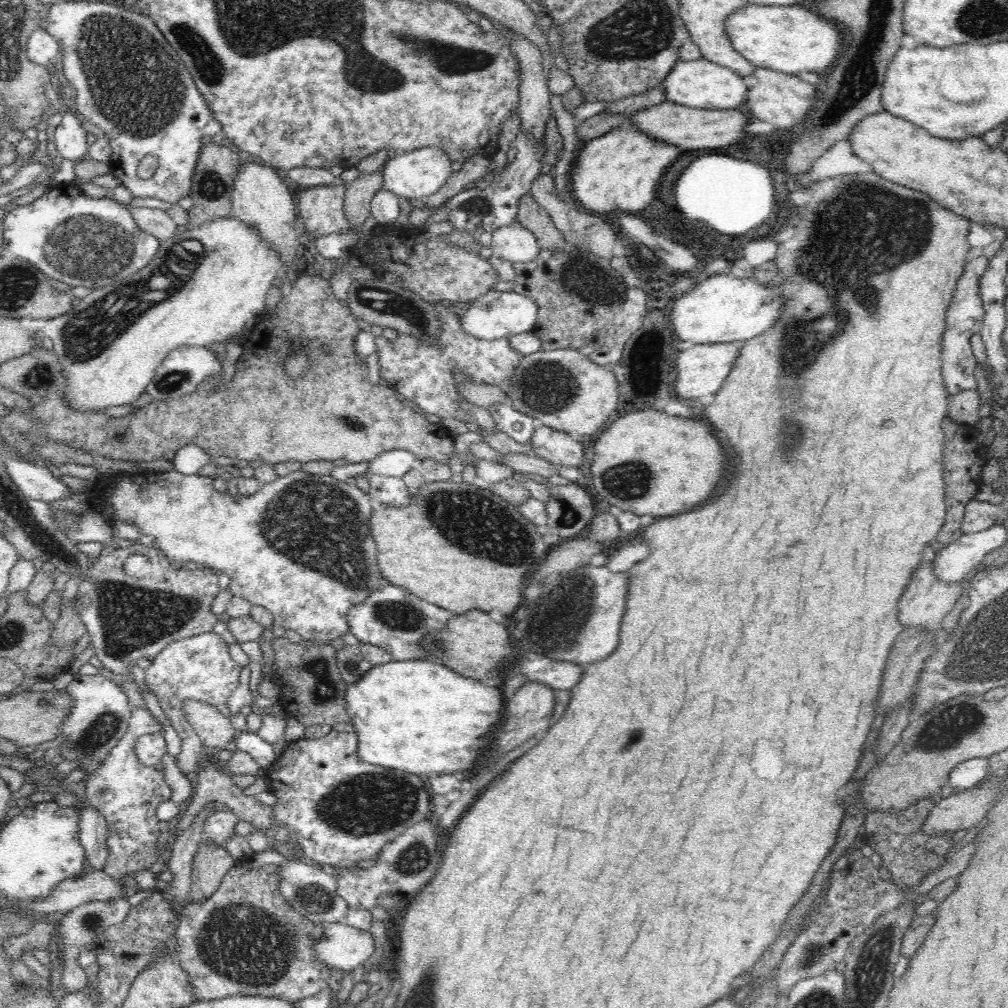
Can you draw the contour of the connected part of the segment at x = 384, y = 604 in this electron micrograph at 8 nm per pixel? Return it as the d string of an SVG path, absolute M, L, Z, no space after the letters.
M388 584L380 590L373 590L368 598L347 612L347 623L351 633L362 643L384 647L394 661L423 659L426 653L419 640L428 633L435 633L447 625L454 612L444 610L436 604L426 602L415 594L395 584Z

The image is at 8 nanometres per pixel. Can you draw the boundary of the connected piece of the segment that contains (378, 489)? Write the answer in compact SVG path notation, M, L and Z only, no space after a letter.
M368 471L364 476L370 481L369 494L375 503L394 507L403 507L409 503L411 499L409 487L402 478L379 476Z

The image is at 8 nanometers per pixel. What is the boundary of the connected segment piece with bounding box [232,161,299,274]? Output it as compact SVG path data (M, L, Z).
M244 161L243 165L239 168L239 171L234 177L233 191L232 191L232 205L233 212L232 214L238 219L248 223L250 227L254 227L262 241L268 241L280 255L280 261L282 261L282 271L281 273L290 270L290 266L296 262L296 254L298 254L298 233L294 230L296 226L296 204L292 199L292 184L287 181L284 174L276 170L273 167L268 167L263 164L258 164L256 162Z

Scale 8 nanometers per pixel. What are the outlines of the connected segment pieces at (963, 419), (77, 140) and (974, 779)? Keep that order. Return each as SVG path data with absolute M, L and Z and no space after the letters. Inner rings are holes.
M978 389L962 390L956 396L949 396L948 417L962 425L975 427L980 419L980 406L983 403Z
M64 112L61 123L55 128L55 145L63 158L76 162L88 157L87 132L74 113Z
M989 757L971 758L957 764L949 774L947 791L964 790L982 783L988 774Z

